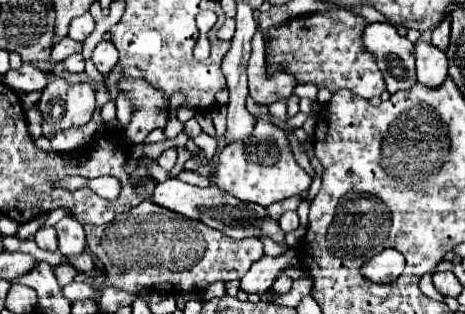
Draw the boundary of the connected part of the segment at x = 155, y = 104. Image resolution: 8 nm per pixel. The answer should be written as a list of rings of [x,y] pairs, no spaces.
[[[121,78],[117,82],[117,90],[127,92],[131,100],[135,100],[135,112],[131,116],[131,122],[127,128],[127,142],[129,144],[141,144],[145,136],[155,130],[155,128],[165,128],[171,114],[163,114],[163,106],[169,108],[167,100],[163,100],[163,92],[159,88],[151,88],[145,80],[135,80],[135,78]]]

